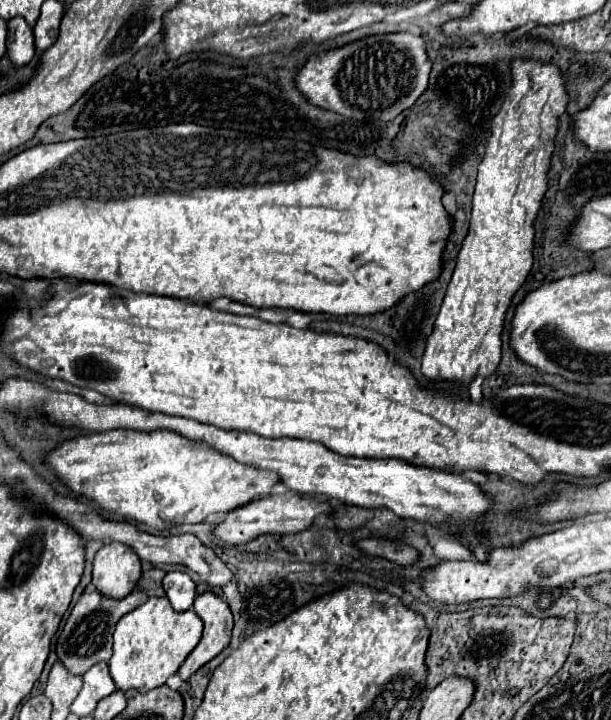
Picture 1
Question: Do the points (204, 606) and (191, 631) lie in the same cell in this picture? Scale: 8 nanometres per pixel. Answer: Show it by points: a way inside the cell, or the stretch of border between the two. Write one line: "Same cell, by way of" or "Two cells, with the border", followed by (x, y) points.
Two cells, with the border (177, 673), (181, 664), (183, 664), (187, 656), (191, 654), (195, 646), (201, 641), (204, 630), (203, 621), (192, 609)

